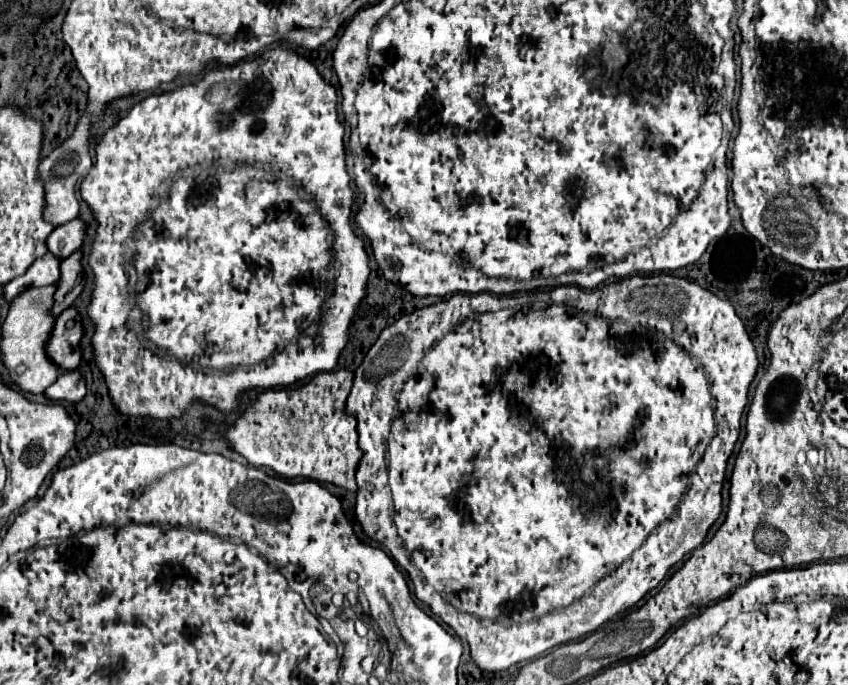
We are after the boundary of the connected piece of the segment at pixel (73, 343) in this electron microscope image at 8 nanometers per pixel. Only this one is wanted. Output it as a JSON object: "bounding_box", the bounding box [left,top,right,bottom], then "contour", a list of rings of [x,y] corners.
{"bounding_box":[47,309,83,371],"contour":[[[65,309],[57,321],[55,329],[51,331],[51,341],[47,341],[47,355],[59,369],[73,371],[81,361],[81,347],[79,341],[83,337],[81,317],[77,309]]]}

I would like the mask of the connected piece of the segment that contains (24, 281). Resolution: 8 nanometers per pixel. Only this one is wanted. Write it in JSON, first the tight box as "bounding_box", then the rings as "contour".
{"bounding_box":[3,253,59,303],"contour":[[[51,253],[43,255],[39,261],[35,261],[23,275],[15,277],[13,281],[9,281],[3,289],[3,297],[11,303],[19,293],[23,293],[23,289],[29,287],[45,287],[45,285],[53,285],[59,279],[59,259],[53,257]]]}

